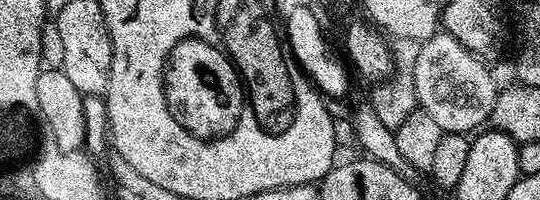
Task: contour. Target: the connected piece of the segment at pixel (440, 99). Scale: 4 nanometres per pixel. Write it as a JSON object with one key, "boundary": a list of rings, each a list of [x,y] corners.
{"boundary":[[[444,30],[437,31],[421,43],[413,68],[417,101],[420,109],[437,122],[442,133],[469,134],[492,117],[499,85],[482,62],[478,55]]]}

